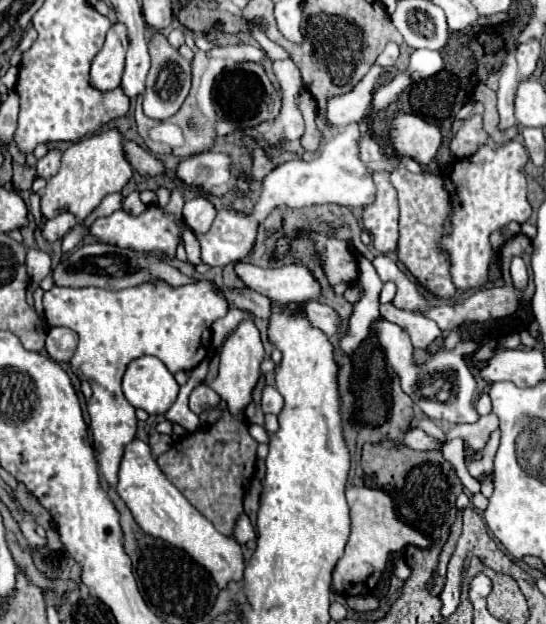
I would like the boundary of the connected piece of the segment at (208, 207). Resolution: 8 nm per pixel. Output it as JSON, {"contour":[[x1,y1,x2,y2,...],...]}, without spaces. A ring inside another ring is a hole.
{"contour":[[199,194,193,200,187,200,185,208,183,208,183,218,195,232,207,232,215,214,217,214,217,210,205,194]]}

